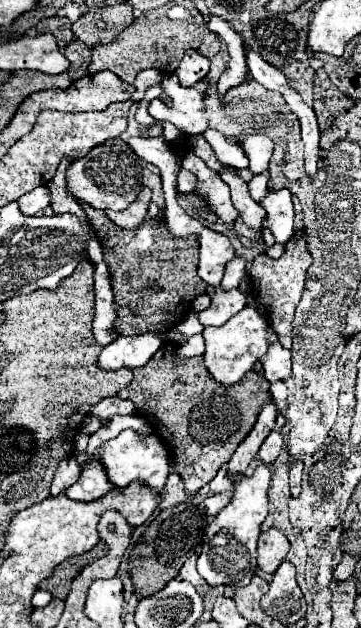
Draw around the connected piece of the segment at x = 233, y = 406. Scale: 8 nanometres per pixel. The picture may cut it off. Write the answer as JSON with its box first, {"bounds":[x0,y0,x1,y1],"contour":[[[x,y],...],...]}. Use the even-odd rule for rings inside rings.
{"bounds":[117,342,271,494],"contour":[[[165,342],[149,364],[135,368],[133,374],[135,380],[117,396],[135,402],[139,412],[145,414],[159,440],[171,452],[173,470],[181,474],[189,494],[211,482],[219,468],[231,460],[235,448],[255,426],[263,404],[271,398],[271,384],[255,370],[247,372],[239,384],[219,384],[207,372],[203,356],[177,362],[173,342]]]}

